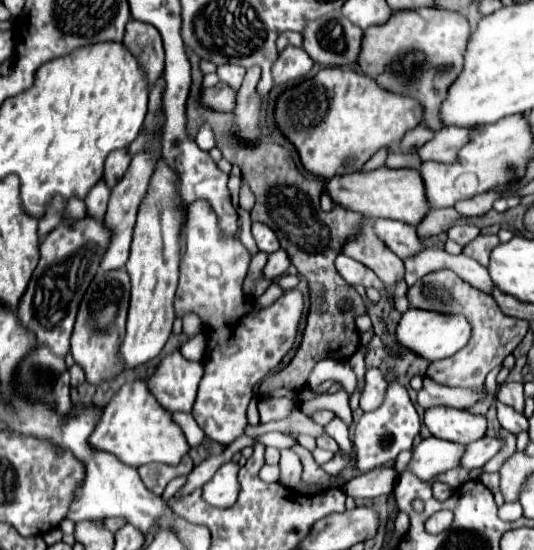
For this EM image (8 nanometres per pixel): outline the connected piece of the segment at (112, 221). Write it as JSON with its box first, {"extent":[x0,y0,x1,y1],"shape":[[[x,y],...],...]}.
{"extent":[101,149,157,271],"shape":[[[147,149],[139,155],[133,157],[129,171],[125,173],[125,177],[115,185],[115,189],[111,191],[111,199],[109,199],[109,209],[105,215],[105,225],[111,231],[111,239],[109,239],[109,247],[101,259],[101,269],[109,271],[109,269],[121,269],[125,267],[127,259],[129,259],[129,243],[133,239],[133,229],[135,229],[135,219],[137,219],[137,211],[141,205],[141,199],[145,197],[143,193],[147,191],[149,185],[149,177],[153,175],[153,165],[157,159],[157,149]]]}

